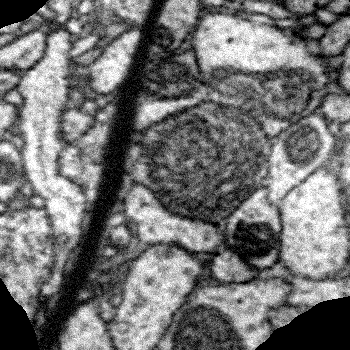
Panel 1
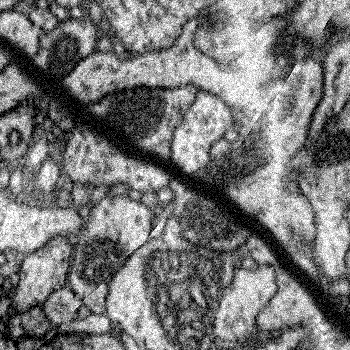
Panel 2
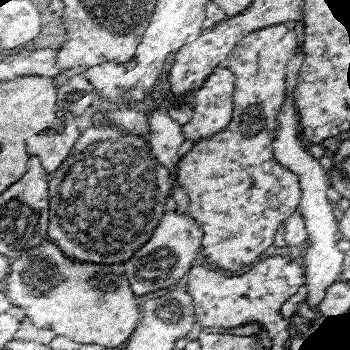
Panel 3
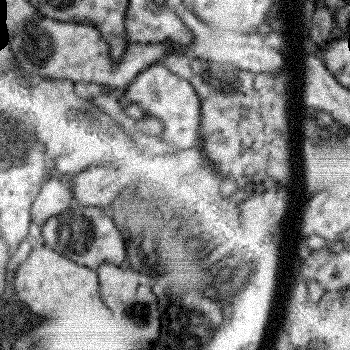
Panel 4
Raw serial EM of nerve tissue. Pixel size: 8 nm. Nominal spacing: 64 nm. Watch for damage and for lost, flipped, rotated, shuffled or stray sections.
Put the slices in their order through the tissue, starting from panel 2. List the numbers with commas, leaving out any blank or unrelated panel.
2, 4, 1, 3

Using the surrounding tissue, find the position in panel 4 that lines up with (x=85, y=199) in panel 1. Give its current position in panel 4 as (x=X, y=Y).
(x=252, y=74)

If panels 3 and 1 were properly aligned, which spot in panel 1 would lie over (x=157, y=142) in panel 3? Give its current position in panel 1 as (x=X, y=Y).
(x=148, y=208)

